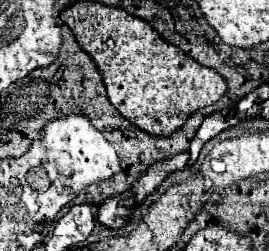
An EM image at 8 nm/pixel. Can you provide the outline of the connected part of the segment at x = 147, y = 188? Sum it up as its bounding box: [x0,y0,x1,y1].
[132,154,188,204]

